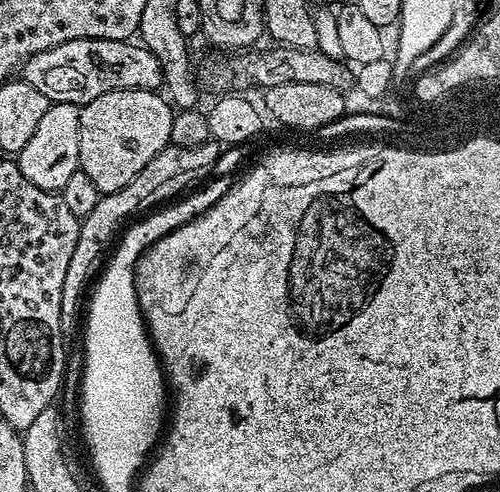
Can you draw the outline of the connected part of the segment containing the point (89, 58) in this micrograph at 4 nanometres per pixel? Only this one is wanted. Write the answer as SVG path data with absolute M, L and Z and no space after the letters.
M71 39L67 43L59 43L47 51L39 51L35 55L26 57L19 69L20 80L31 83L35 91L47 95L50 103L71 103L83 107L99 95L111 91L127 91L128 89L151 89L154 91L162 88L165 76L161 70L159 59L150 49L132 40L116 41L115 39Z

